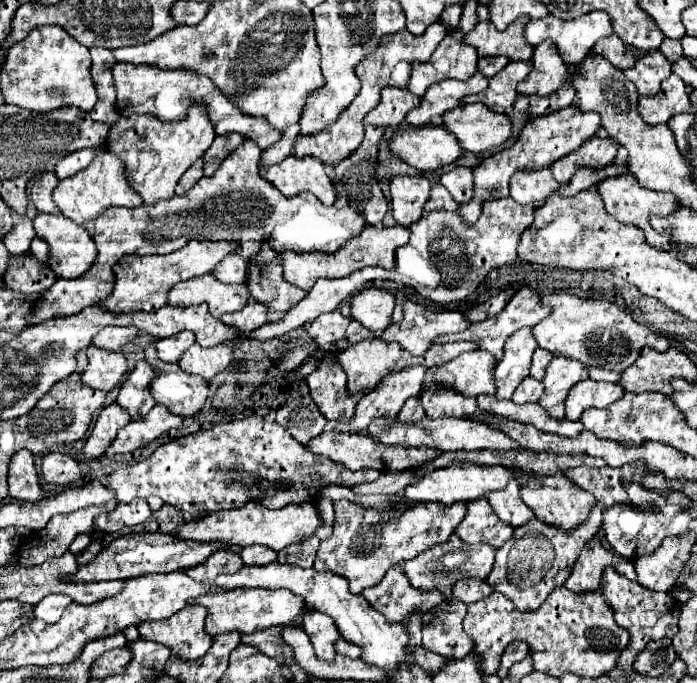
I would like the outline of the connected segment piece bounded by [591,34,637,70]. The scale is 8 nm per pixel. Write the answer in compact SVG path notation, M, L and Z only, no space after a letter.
M611 34L611 36L605 36L603 40L599 40L595 44L595 48L591 48L591 54L593 56L603 56L615 68L621 68L621 70L633 68L635 62L637 62L633 58L633 54L629 52L629 48L623 44L623 40L617 34Z

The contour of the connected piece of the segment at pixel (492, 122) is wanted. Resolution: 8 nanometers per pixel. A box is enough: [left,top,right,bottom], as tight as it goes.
[443,104,511,152]

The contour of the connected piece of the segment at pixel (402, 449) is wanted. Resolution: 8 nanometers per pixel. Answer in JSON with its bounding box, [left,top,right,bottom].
[307,430,437,472]

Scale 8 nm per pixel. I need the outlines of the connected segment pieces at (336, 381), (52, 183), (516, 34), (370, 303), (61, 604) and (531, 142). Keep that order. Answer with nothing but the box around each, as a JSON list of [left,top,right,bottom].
[[307,360,363,422],[31,172,59,214],[467,16,535,60],[351,288,395,332],[35,594,73,624],[459,106,601,224]]

